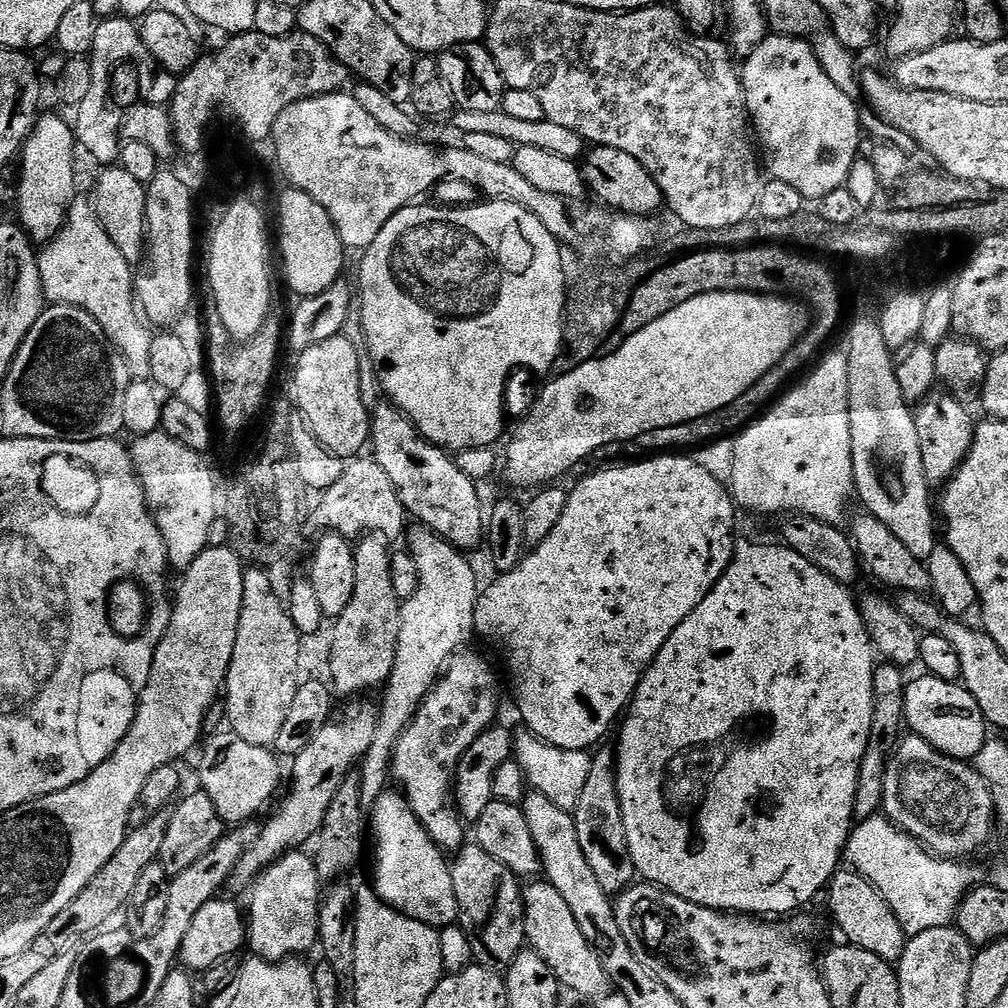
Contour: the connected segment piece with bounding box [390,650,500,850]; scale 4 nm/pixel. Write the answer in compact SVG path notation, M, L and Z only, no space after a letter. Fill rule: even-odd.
M461 650L448 661L440 679L421 702L416 716L408 723L395 750L392 751L391 779L400 783L399 791L408 799L409 806L422 822L426 834L430 834L432 841L441 850L456 850L465 843L466 824L456 810L454 799L456 771L462 762L462 754L466 754L466 750L474 746L474 742L487 728L497 723L496 711L500 708L500 680L496 677L495 670L478 653L472 651Z

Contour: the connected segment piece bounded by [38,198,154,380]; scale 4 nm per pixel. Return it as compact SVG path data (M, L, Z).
M77 198L68 212L67 223L39 253L40 281L49 305L69 304L89 312L100 323L112 345L128 361L133 380L151 380L150 346L153 329L142 315L134 287L129 257L114 246L102 226L91 199Z

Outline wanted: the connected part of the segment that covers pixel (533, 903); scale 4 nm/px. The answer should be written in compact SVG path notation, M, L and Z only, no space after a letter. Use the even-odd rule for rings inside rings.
M543 878L525 883L522 891L524 893L524 939L527 947L534 954L538 954L538 958L542 958L546 966L550 966L554 978L558 978L561 989L568 991L569 988L570 991L577 992L588 1000L596 1000L607 992L611 993L613 987L610 978L598 962L598 954L590 946L590 942L586 942L586 937L578 927L570 906L566 906L562 894L558 894L558 890L554 890L554 886Z

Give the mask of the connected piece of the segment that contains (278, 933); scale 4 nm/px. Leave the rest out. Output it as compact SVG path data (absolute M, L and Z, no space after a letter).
M300 850L288 852L251 885L252 909L246 912L246 940L259 959L279 962L300 958L303 952L317 947L322 881L313 857L304 854Z

